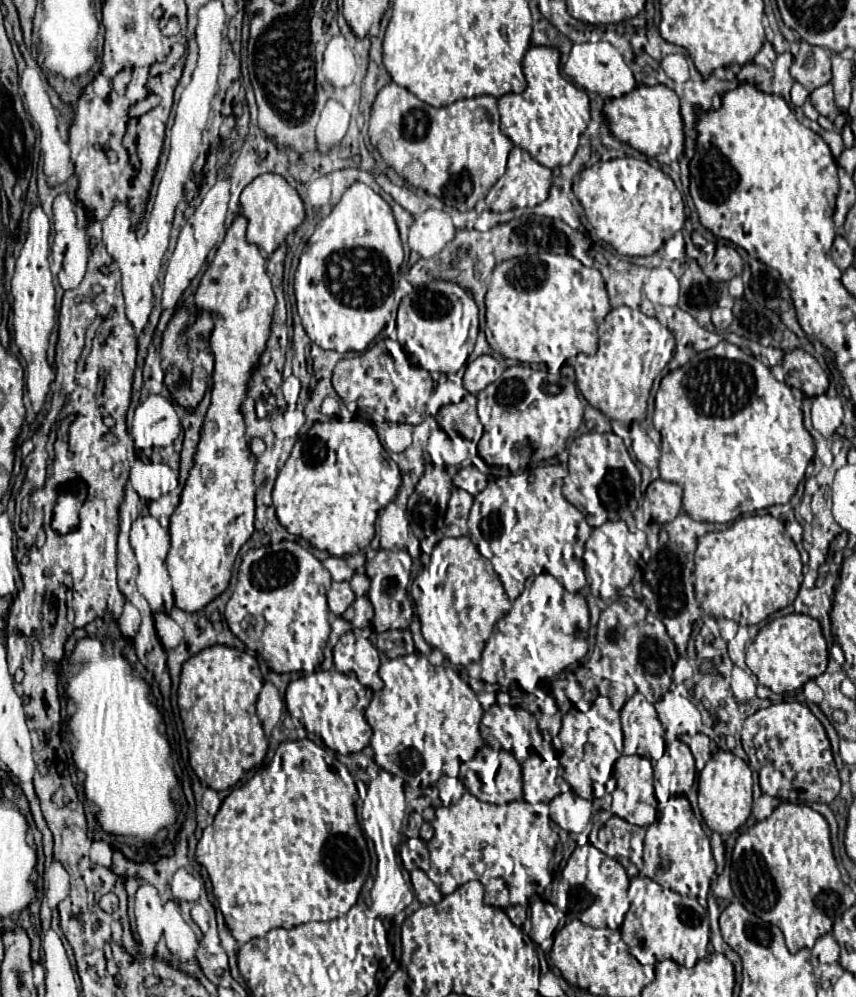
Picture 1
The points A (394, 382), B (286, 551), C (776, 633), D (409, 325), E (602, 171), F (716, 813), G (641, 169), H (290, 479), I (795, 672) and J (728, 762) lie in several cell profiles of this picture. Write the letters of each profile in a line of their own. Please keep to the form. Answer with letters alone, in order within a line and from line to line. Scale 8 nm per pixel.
A
B
C I
D
E G
F J
H

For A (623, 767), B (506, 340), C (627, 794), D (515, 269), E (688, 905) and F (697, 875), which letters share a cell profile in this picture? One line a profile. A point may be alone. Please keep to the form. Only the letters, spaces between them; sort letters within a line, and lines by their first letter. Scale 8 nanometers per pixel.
A C
B D
E
F

